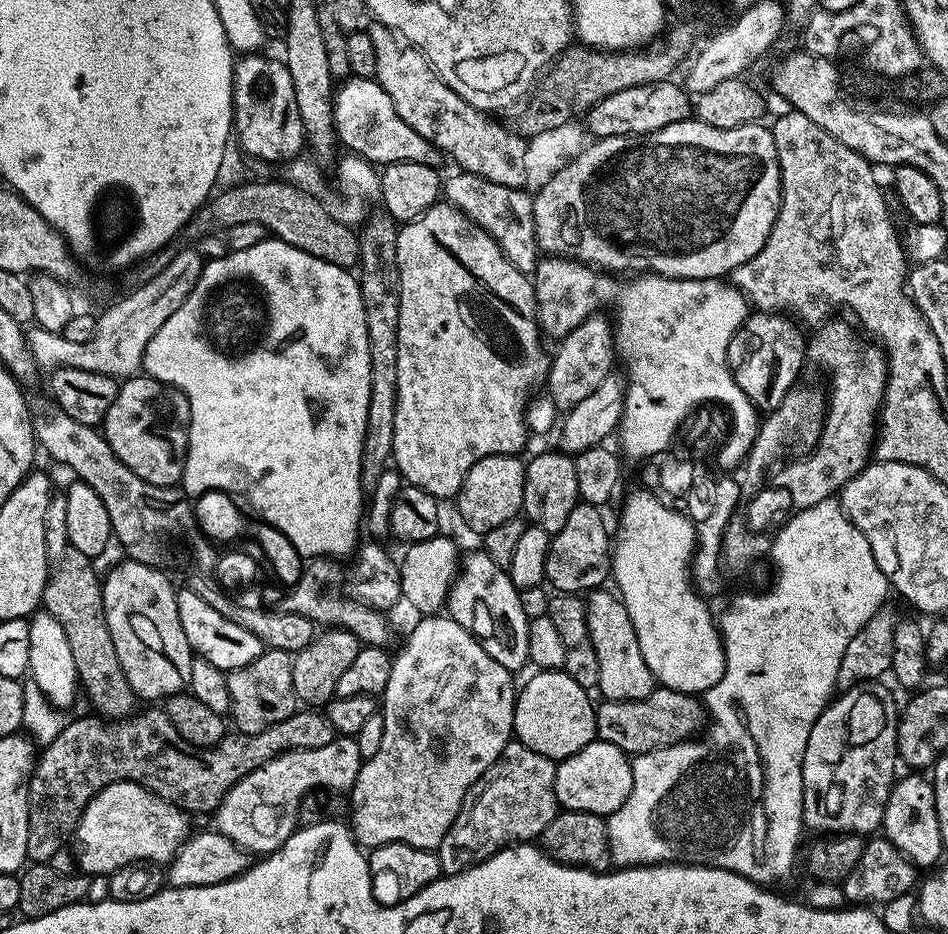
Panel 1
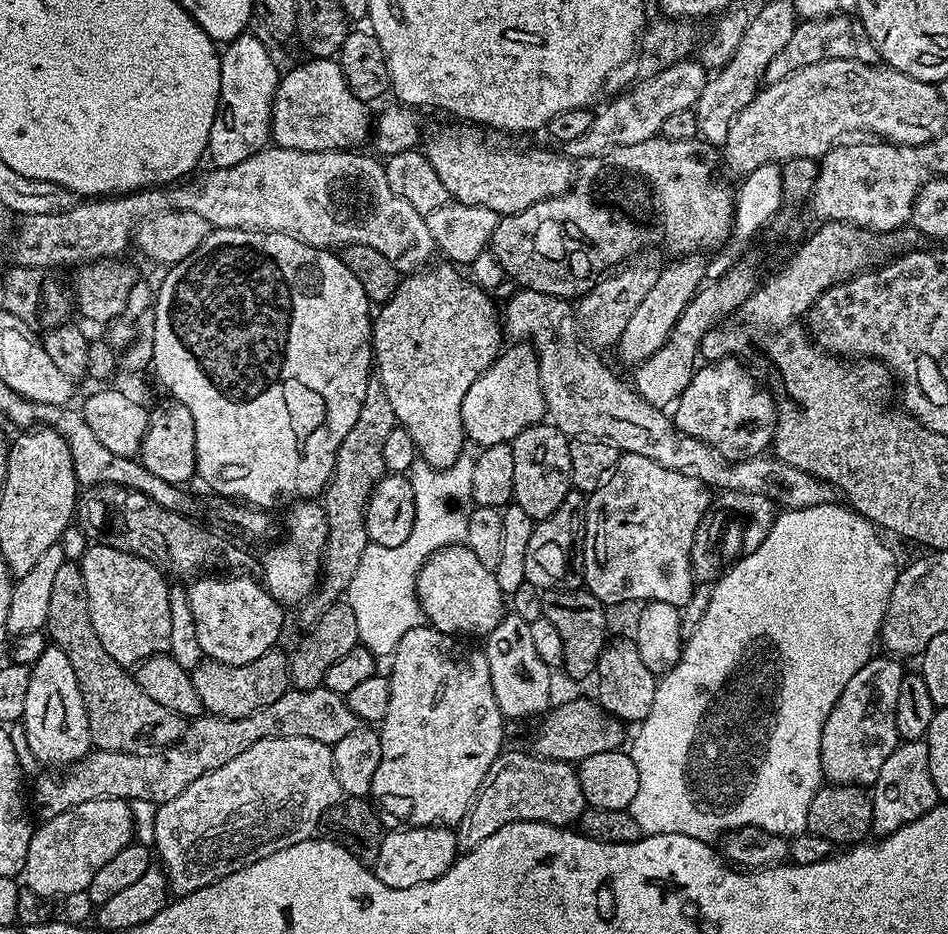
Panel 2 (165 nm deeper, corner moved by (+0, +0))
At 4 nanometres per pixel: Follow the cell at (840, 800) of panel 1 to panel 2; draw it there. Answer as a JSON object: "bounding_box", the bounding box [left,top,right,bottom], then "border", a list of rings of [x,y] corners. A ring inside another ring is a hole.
{"bounding_box":[820,655,906,786],"border":[[[881,655],[869,660],[850,682],[846,682],[846,690],[842,690],[834,710],[830,710],[822,726],[820,770],[825,781],[872,786],[886,758],[894,754],[901,743],[894,726],[894,706],[898,706],[898,686],[902,686],[906,668],[900,665],[903,663],[899,659]]]}

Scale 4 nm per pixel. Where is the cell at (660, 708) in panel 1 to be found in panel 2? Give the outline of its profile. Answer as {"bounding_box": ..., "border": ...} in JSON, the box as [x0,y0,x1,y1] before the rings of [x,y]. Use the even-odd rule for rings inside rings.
{"bounding_box":[530,699,625,765],"border":[[[595,699],[568,700],[554,708],[539,721],[540,729],[530,745],[532,755],[540,756],[544,760],[562,760],[566,764],[575,765],[590,758],[590,754],[614,752],[623,745],[620,743],[624,740],[625,725],[609,712],[605,712]]]}

